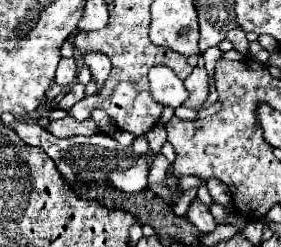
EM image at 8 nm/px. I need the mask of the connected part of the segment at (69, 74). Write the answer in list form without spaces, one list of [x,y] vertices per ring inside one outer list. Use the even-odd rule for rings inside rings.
[[[70,57],[70,59],[60,59],[60,63],[58,63],[58,71],[56,71],[56,83],[60,85],[60,87],[70,87],[74,81],[76,81],[76,59],[74,57]]]

